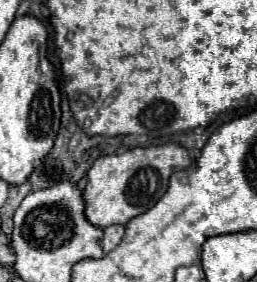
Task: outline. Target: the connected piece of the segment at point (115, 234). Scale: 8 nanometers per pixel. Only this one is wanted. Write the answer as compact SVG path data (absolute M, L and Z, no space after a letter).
M110 225L110 227L106 227L104 229L104 239L102 239L104 253L112 251L120 243L122 237L124 237L124 225Z

